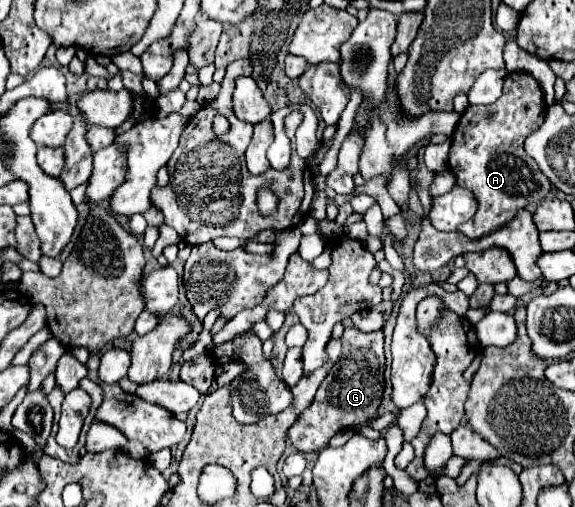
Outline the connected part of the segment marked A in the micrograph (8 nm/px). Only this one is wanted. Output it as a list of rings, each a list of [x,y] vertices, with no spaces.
[[[510,73],[504,79],[504,93],[496,103],[468,105],[460,115],[452,135],[448,169],[456,177],[456,185],[470,189],[478,201],[474,217],[458,227],[460,233],[480,239],[506,225],[516,215],[516,209],[538,205],[548,195],[550,181],[524,151],[526,137],[542,125],[544,117],[546,101],[542,87],[528,73]]]

